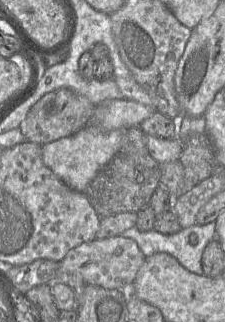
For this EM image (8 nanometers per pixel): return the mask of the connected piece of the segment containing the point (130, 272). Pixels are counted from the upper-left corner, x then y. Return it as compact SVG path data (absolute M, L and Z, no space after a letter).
M114 236L94 239L80 244L65 255L59 262L57 279L63 279L67 275L78 273L88 285L129 290L145 258L137 243L131 238Z

